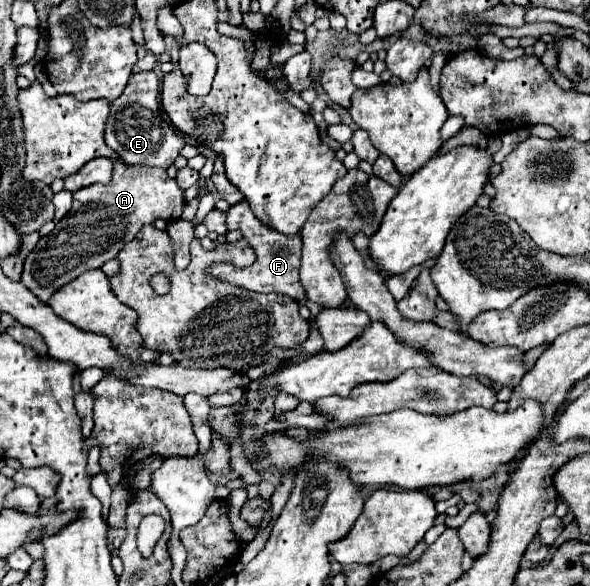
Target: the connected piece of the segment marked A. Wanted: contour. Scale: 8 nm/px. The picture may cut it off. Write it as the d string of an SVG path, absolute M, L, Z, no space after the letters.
M115 161L111 183L83 187L73 193L73 207L67 217L63 217L49 235L41 237L35 249L25 257L21 283L35 291L39 301L49 301L57 289L71 283L81 273L113 259L125 243L133 241L143 225L155 219L179 219L183 205L183 189L179 189L177 181L163 169L127 167Z

